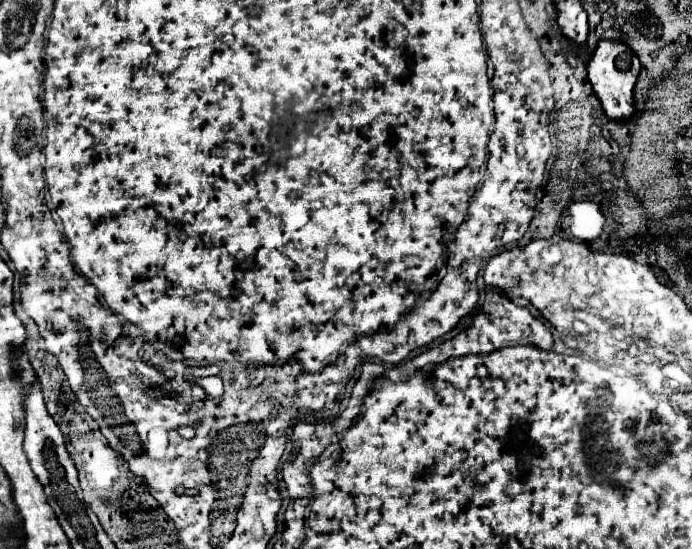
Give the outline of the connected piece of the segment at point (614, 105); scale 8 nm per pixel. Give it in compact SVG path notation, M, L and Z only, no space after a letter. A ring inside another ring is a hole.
M599 41L597 43L593 59L589 59L589 63L587 63L587 73L589 73L589 81L591 81L599 101L603 103L603 109L605 109L609 119L629 119L635 113L635 109L633 109L633 87L635 87L635 81L639 77L639 71L641 71L639 59L631 53L631 49L625 43L621 43L621 41ZM623 53L631 55L629 69L617 67L617 57Z

